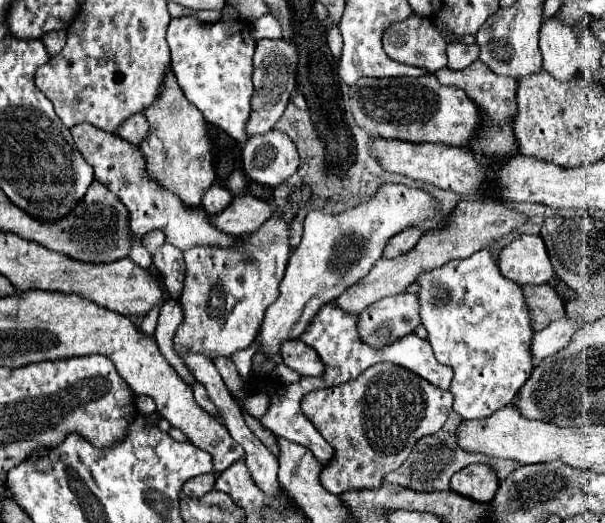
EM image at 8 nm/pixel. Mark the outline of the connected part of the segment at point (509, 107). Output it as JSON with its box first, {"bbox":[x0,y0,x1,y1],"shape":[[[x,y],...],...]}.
{"bbox":[436,61,518,157],"shape":[[[474,61],[472,65],[468,65],[464,71],[452,71],[452,69],[440,69],[436,71],[436,77],[440,83],[444,85],[454,85],[460,87],[468,93],[468,97],[484,111],[484,129],[480,129],[480,135],[476,137],[476,141],[472,141],[470,149],[490,155],[490,157],[506,157],[508,153],[516,153],[516,141],[514,141],[514,133],[512,133],[512,119],[516,113],[516,87],[518,83],[512,77],[500,77],[494,71],[488,69],[488,65],[484,65],[482,61]]]}

